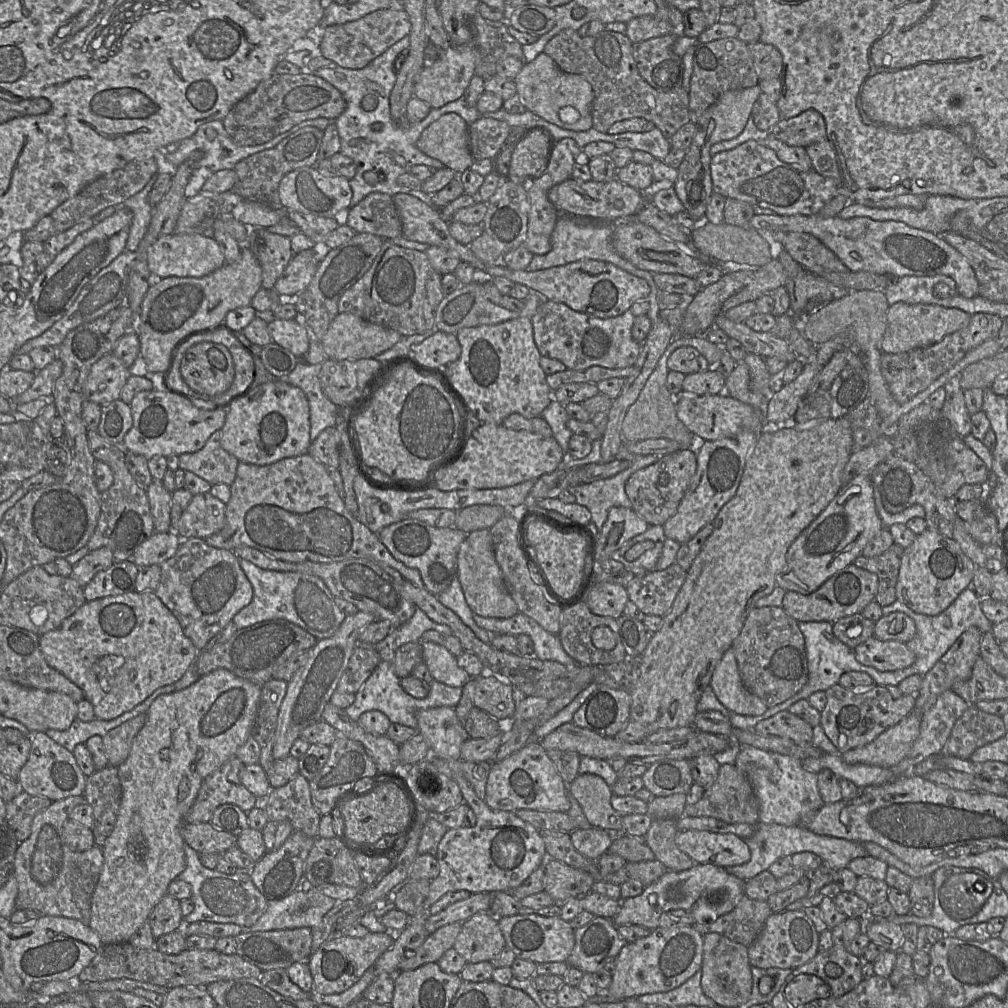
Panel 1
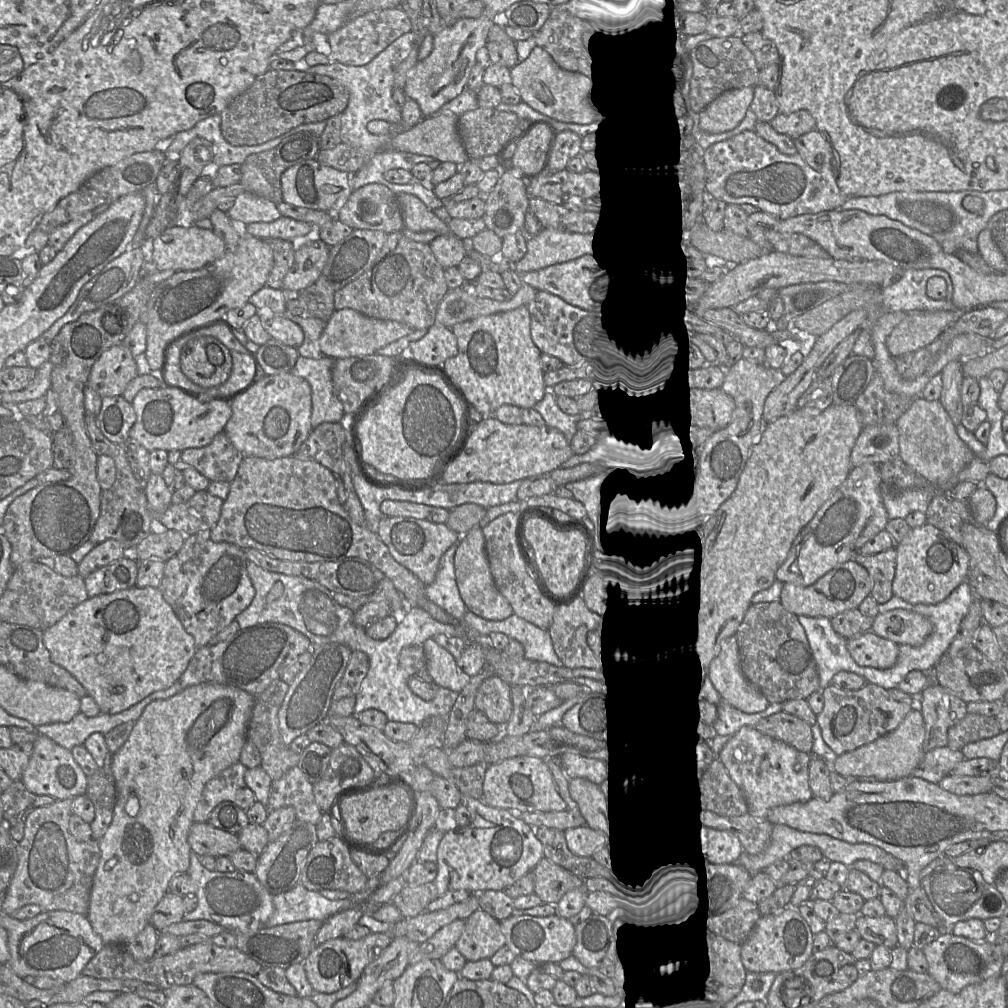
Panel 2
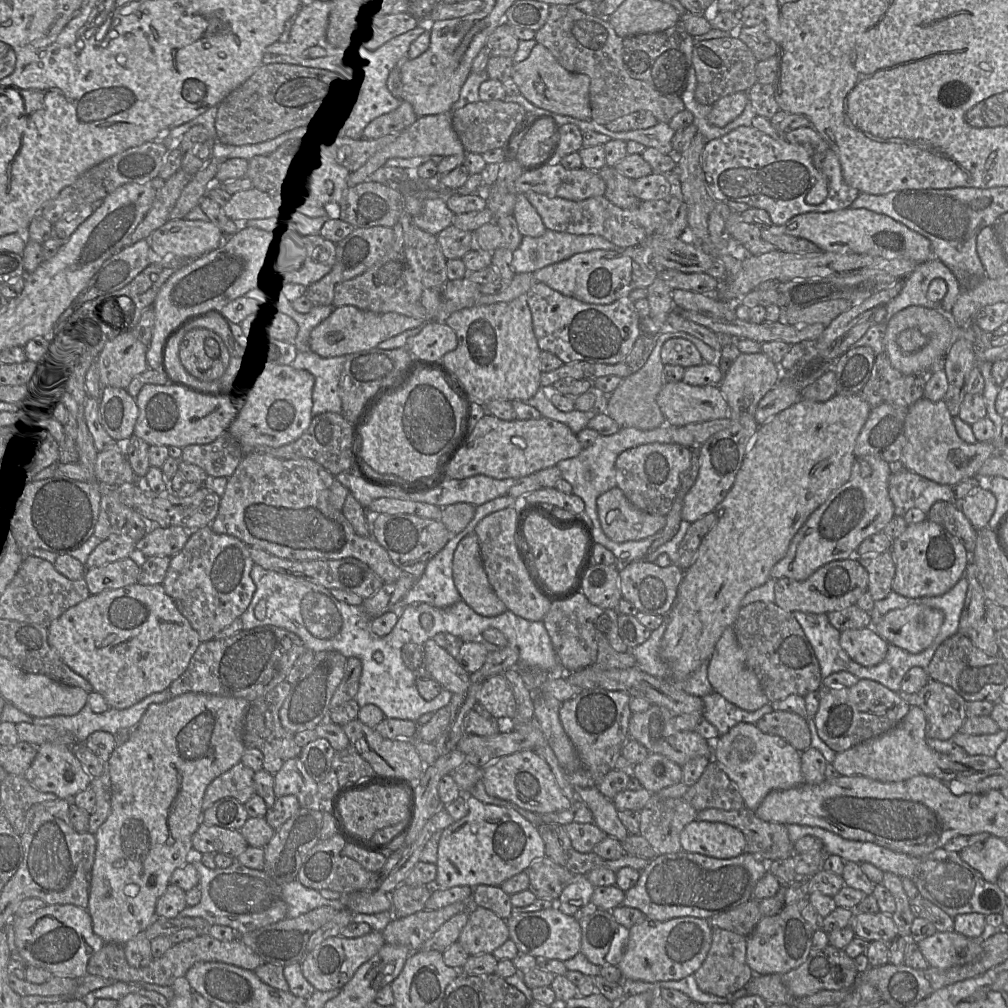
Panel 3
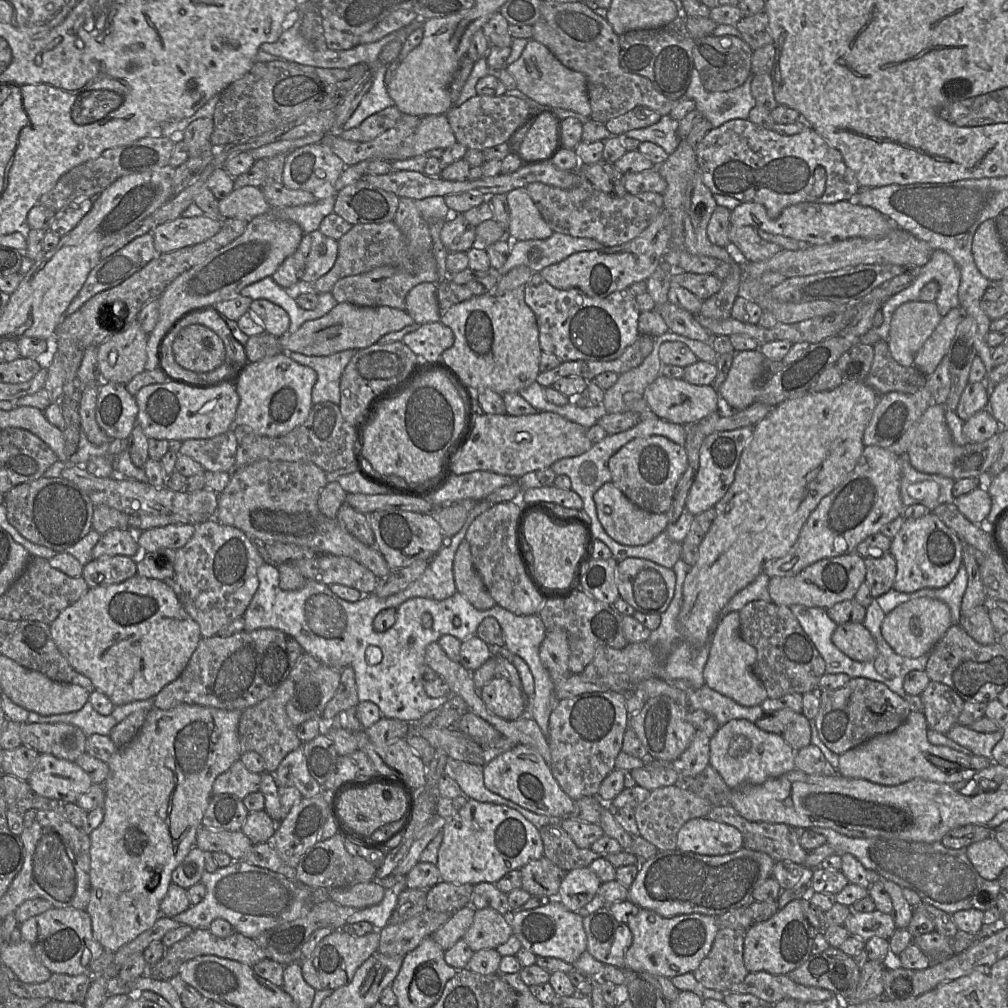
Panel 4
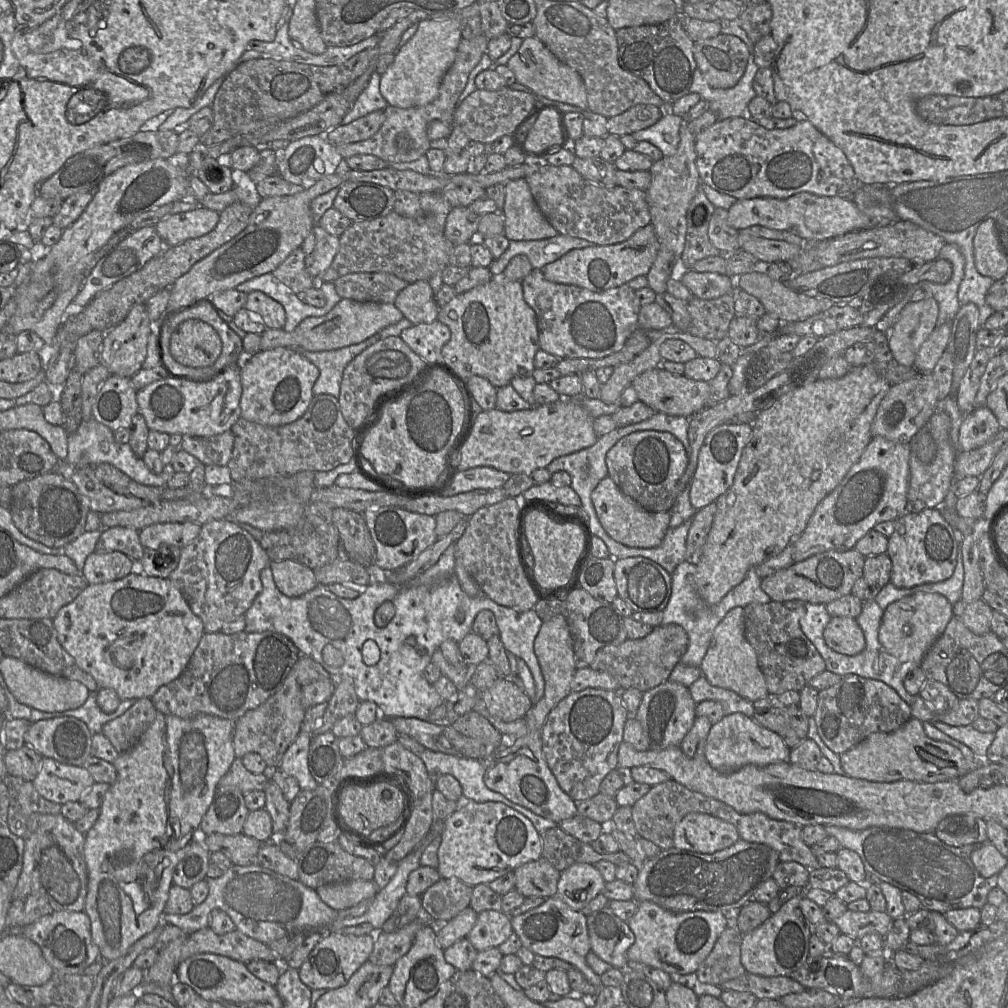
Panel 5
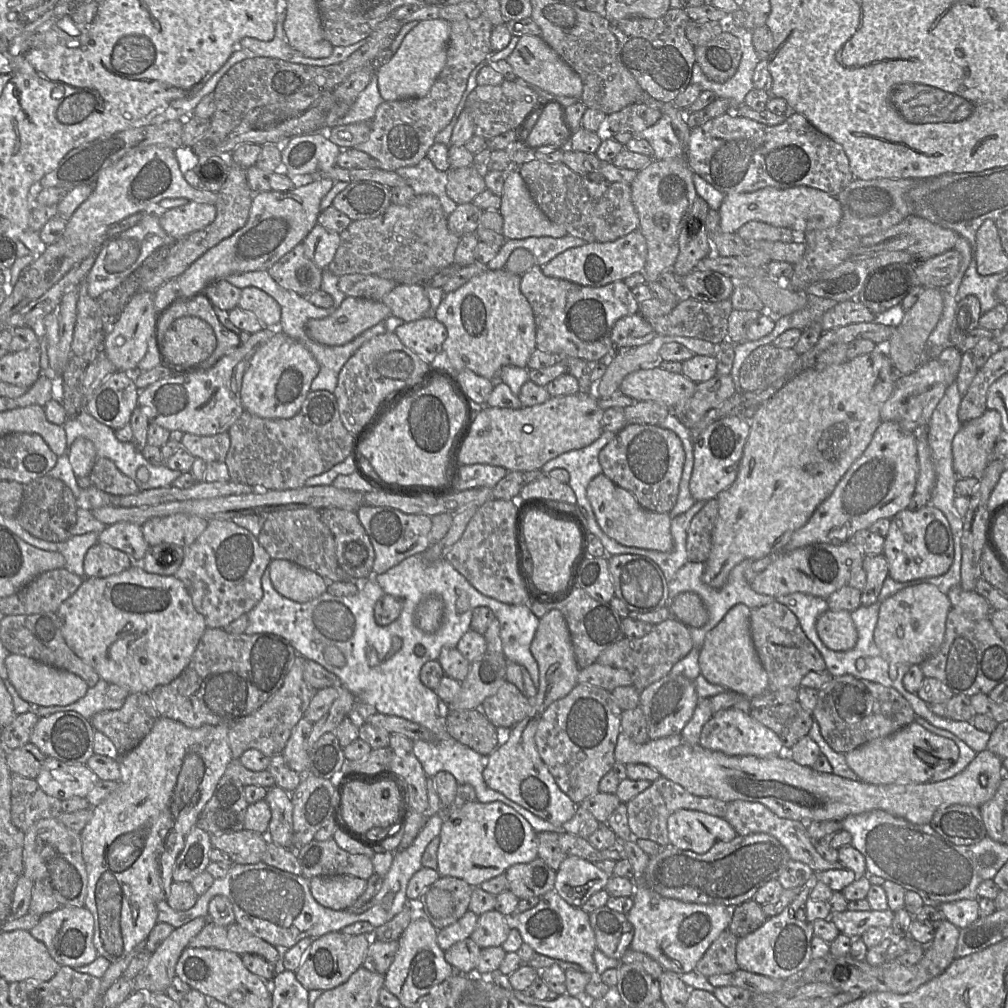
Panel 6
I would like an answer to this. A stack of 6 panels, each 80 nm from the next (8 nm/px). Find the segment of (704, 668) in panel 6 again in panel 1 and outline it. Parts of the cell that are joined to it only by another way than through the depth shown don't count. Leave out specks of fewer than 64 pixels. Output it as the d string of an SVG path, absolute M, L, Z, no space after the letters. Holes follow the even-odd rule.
M730 647L716 665L710 686L717 699L731 713L745 716L759 716L768 707L743 684L733 647Z

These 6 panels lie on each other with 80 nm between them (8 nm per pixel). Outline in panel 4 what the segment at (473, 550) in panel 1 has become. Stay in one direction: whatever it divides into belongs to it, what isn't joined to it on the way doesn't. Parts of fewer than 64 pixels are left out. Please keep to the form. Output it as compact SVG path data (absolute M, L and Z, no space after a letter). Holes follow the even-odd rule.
M465 539L454 556L453 574L457 591L476 609L484 611L497 605L474 567L470 545Z

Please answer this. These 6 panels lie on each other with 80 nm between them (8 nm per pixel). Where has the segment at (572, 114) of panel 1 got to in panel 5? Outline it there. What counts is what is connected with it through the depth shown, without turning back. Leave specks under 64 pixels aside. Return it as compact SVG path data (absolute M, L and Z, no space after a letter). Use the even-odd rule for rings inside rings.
M535 35L523 39L519 50L509 59L507 66L514 73L516 82L531 89L534 95L546 98L539 100L543 102L558 101L577 106L583 111L588 110L586 87L582 77L576 70L562 63Z

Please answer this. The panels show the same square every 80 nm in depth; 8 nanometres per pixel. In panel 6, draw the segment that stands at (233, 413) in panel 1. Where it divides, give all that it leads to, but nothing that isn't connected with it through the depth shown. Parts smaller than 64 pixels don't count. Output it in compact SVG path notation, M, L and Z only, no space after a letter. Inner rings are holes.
M276 328L274 336L253 355L243 375L243 409L261 418L291 418L301 409L318 373L319 364L312 353Z

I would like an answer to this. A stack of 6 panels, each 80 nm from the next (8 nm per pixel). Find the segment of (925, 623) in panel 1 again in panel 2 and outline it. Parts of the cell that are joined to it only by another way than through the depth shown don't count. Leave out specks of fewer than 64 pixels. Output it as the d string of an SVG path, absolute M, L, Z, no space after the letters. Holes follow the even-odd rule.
M968 581L962 582L945 600L933 605L926 604L910 604L903 599L893 595L886 603L878 605L879 613L883 614L894 609L906 609L927 617L933 624L933 632L926 641L919 647L912 647L907 644L899 645L898 658L893 668L894 671L909 673L913 670L920 670L925 673L931 673L933 668L945 654L950 644L956 637L960 624L969 611L969 607L973 601L974 591Z

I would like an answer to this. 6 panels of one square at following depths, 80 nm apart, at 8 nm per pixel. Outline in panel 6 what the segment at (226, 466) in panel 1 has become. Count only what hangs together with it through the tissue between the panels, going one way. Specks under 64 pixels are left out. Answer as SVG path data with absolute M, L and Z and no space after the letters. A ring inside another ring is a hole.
M228 432L212 436L184 433L180 443L195 458L202 458L205 462L225 462L230 447L230 435Z

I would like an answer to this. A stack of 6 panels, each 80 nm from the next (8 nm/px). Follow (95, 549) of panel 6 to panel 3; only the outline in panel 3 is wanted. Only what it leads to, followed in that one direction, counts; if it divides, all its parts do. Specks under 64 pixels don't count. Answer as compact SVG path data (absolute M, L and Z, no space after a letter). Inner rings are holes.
M129 557L87 569L84 575L89 593L98 594L104 590L118 589L137 583L139 566Z

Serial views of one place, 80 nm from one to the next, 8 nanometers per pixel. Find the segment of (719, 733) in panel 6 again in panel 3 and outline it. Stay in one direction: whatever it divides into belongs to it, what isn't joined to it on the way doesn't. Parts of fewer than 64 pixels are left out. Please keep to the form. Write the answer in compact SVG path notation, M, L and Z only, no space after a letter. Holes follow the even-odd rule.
M738 723L713 743L713 758L734 782L745 807L755 811L772 791L788 790L805 783L801 753L777 735L762 732L755 724Z

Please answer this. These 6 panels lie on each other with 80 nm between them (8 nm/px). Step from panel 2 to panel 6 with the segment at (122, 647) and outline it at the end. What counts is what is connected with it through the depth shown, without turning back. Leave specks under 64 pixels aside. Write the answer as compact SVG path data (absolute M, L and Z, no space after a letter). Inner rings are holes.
M134 563L127 570L105 578L83 578L77 591L59 606L57 615L61 622L63 637L69 648L86 664L91 666L109 684L117 684L130 693L150 694L157 686L172 682L189 664L199 640L207 629L204 617L196 611L192 599L183 583L174 575L162 576L146 572L140 564Z

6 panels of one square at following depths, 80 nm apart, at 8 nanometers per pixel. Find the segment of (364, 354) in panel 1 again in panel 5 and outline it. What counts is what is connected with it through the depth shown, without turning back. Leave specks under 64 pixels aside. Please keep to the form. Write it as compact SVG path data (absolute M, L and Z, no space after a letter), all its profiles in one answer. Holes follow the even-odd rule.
M341 299L326 315L307 317L292 332L266 328L261 334L260 350L276 347L300 347L312 352L335 350L360 343L403 318L394 304Z

